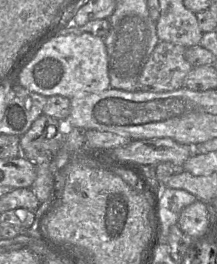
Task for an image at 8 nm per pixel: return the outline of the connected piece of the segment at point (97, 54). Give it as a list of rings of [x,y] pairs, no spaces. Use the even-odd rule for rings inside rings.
[[[89,33],[59,35],[47,42],[20,73],[18,83],[47,98],[99,93],[110,88],[104,39]]]

